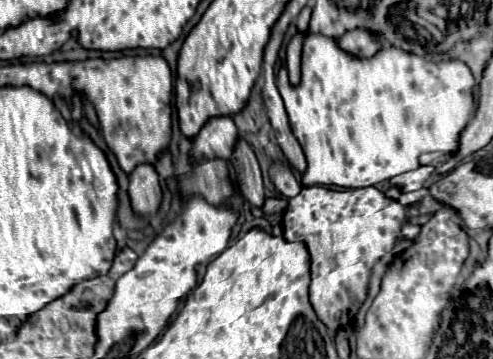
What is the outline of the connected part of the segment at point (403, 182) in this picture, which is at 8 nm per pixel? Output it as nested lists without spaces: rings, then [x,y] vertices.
[[[425,165],[425,167],[419,167],[415,171],[407,171],[403,175],[397,175],[391,179],[391,185],[397,185],[401,191],[417,191],[425,185],[425,181],[433,175],[435,167],[433,165]]]

